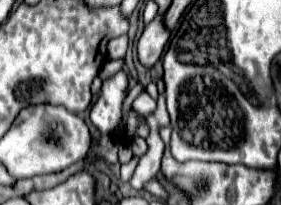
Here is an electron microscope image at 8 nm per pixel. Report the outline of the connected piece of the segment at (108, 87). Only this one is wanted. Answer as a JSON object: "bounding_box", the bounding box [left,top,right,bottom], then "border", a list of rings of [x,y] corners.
{"bounding_box":[90,70,128,134],"border":[[[122,70],[102,84],[100,96],[90,110],[90,120],[102,134],[112,134],[118,128],[122,120],[122,102],[126,98],[126,88],[128,76],[122,76]]]}

